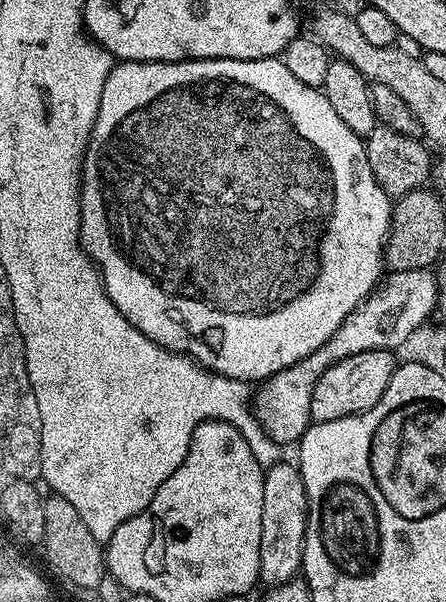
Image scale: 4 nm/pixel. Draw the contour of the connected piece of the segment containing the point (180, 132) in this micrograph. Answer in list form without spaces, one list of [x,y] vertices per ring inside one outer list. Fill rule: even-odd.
[[[282,58],[273,59],[185,59],[182,63],[129,63],[119,61],[107,72],[105,89],[101,89],[101,105],[97,109],[95,124],[91,129],[91,135],[87,138],[87,145],[81,156],[81,182],[79,184],[79,242],[83,250],[91,258],[92,263],[99,269],[99,278],[103,280],[103,287],[107,295],[117,305],[119,312],[133,324],[145,337],[149,337],[158,347],[164,347],[167,351],[174,351],[176,355],[188,355],[200,368],[223,375],[226,379],[242,379],[244,381],[262,381],[268,379],[273,373],[293,365],[298,359],[303,359],[313,349],[325,345],[331,334],[338,329],[341,321],[349,317],[349,313],[355,304],[363,302],[380,282],[379,267],[381,271],[381,258],[383,244],[389,234],[391,225],[391,209],[393,203],[386,193],[377,185],[375,178],[371,176],[371,170],[367,164],[367,148],[364,140],[337,117],[333,105],[317,87],[304,85],[297,81],[289,69],[285,69]]]

